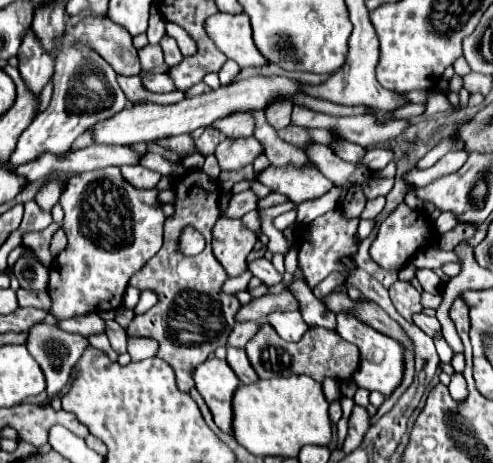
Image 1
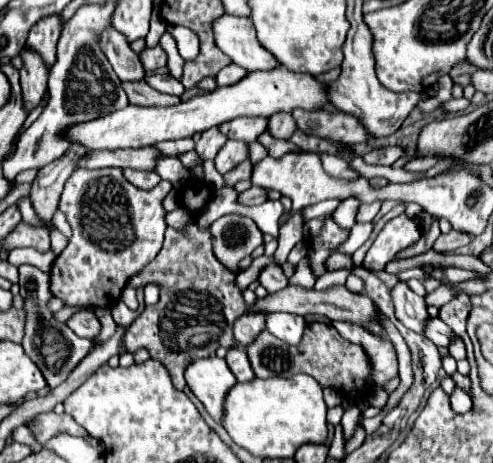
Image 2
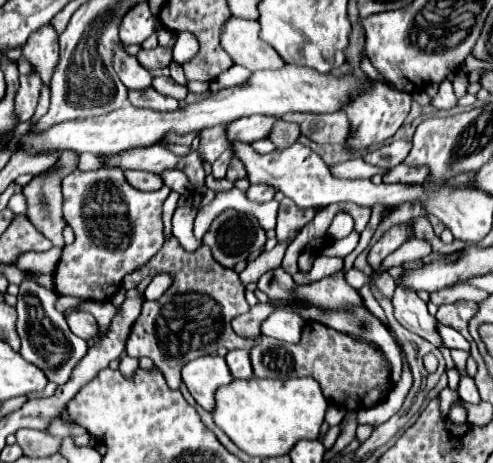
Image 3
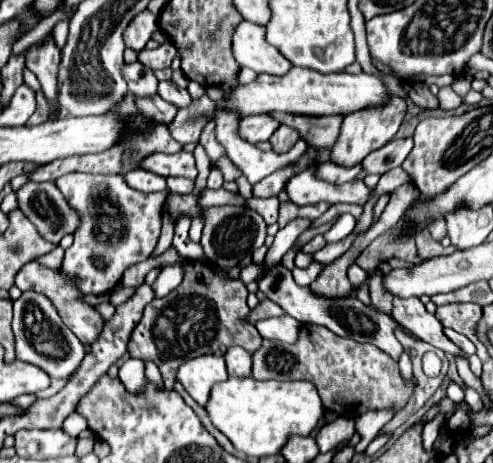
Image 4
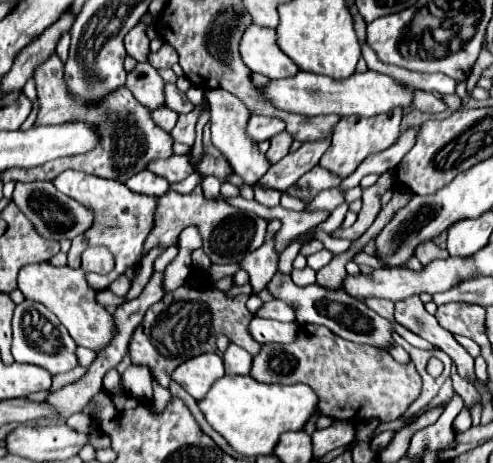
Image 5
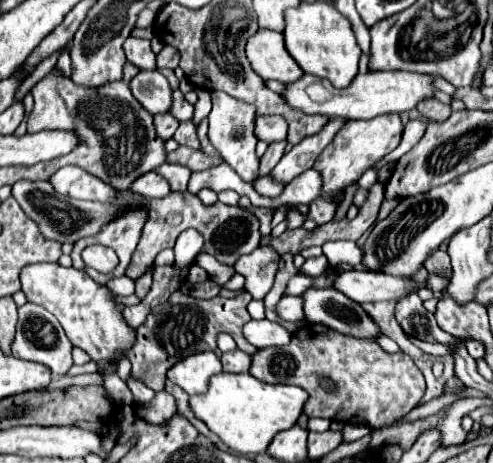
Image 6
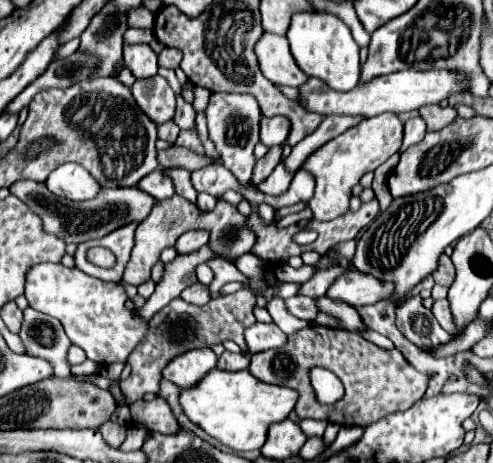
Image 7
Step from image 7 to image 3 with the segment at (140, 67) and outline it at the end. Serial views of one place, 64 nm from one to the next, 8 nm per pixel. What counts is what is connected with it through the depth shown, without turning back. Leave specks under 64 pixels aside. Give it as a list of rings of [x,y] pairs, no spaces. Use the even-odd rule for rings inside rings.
[[[138,4],[136,8],[132,8],[120,26],[120,38],[124,46],[130,44],[142,44],[156,28],[156,16],[152,18],[152,12],[148,8],[148,4]]]

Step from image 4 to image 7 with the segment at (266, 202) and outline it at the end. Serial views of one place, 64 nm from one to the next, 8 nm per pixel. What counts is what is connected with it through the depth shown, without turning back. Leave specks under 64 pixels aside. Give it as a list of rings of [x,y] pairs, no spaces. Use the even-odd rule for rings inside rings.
[[[280,162],[272,170],[272,174],[262,184],[258,184],[258,190],[262,190],[264,194],[270,194],[270,196],[280,196],[280,194],[284,194],[288,190],[290,182],[292,182],[292,172],[288,172],[284,168],[284,164]]]

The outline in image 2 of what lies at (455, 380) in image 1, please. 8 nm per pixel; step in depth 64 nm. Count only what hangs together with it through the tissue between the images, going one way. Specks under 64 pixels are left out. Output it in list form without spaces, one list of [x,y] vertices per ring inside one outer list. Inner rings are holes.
[[[456,388],[452,398],[450,398],[450,406],[452,406],[454,412],[464,414],[464,412],[468,412],[472,408],[472,400],[470,400],[470,396],[462,388]]]

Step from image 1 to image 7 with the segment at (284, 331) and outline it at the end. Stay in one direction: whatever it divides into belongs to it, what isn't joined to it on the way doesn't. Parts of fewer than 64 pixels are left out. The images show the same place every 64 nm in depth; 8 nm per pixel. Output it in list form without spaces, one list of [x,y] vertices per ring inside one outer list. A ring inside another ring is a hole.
[[[256,322],[252,328],[246,330],[244,336],[248,346],[248,352],[246,352],[248,356],[270,350],[270,348],[282,348],[282,344],[286,344],[286,334],[276,324]]]

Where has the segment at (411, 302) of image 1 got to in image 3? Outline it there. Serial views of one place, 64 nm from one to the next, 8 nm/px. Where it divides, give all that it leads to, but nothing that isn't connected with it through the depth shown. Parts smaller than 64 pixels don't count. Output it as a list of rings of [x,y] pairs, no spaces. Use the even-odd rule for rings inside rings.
[[[396,288],[392,304],[394,304],[394,316],[404,328],[422,336],[424,340],[432,342],[438,348],[444,346],[438,334],[438,320],[430,316],[430,312],[426,310],[426,302],[422,302],[414,292]]]

